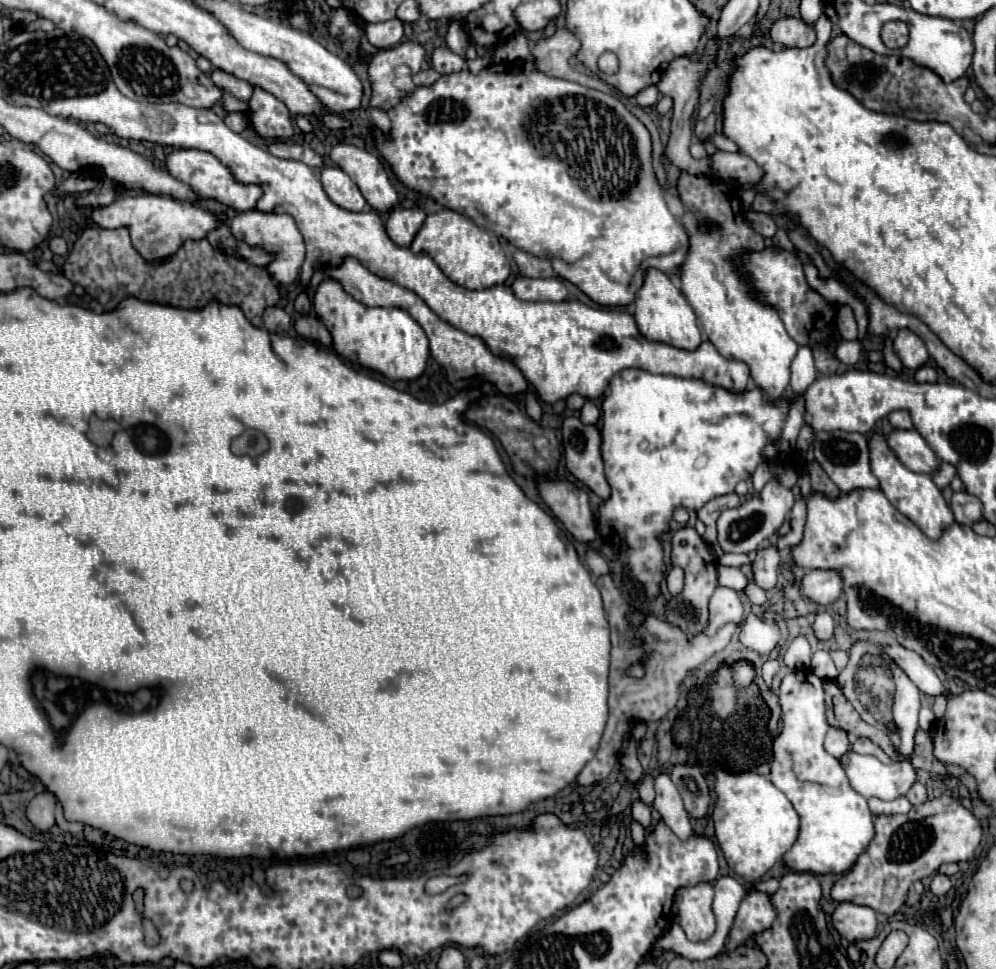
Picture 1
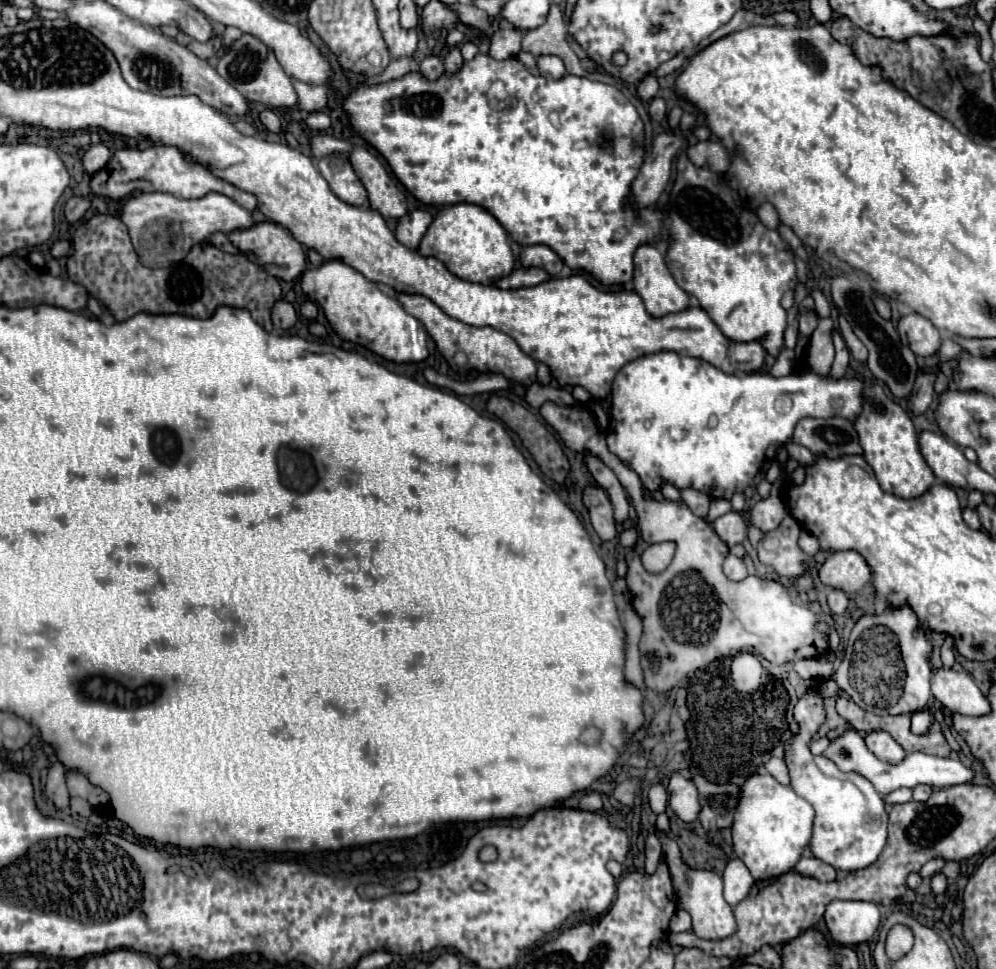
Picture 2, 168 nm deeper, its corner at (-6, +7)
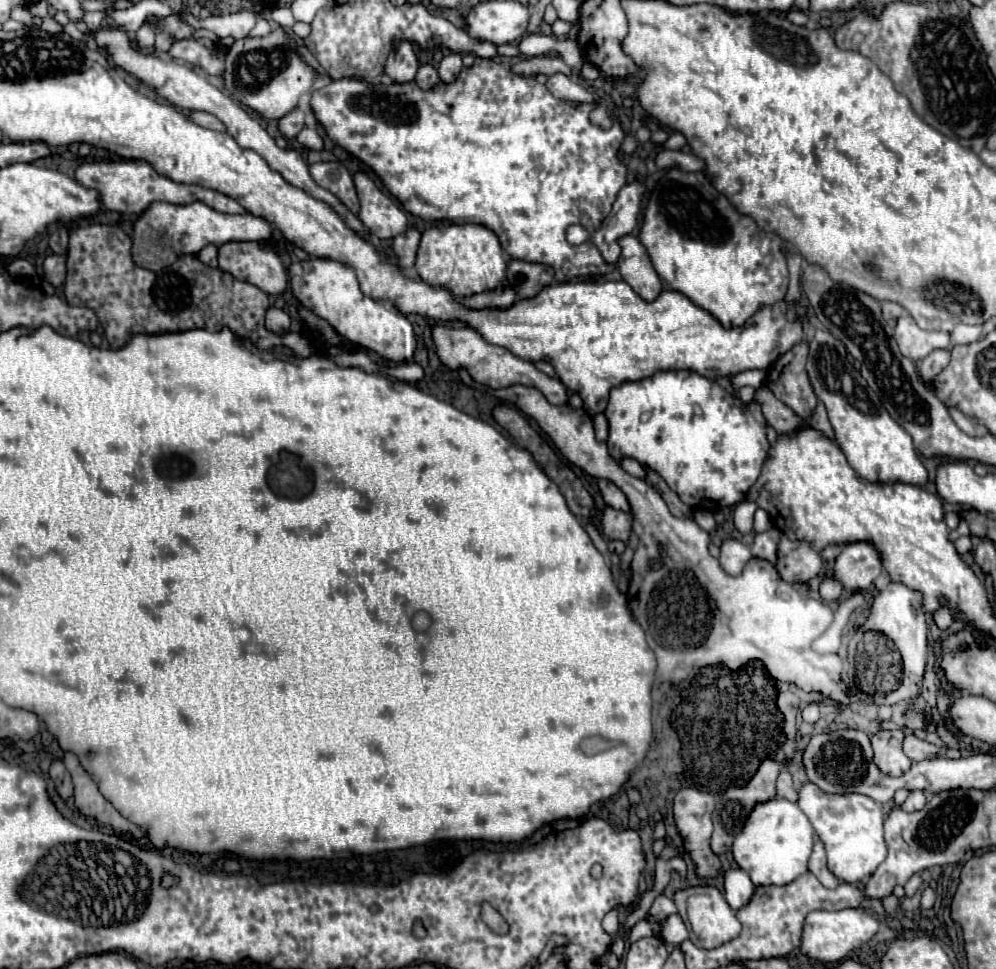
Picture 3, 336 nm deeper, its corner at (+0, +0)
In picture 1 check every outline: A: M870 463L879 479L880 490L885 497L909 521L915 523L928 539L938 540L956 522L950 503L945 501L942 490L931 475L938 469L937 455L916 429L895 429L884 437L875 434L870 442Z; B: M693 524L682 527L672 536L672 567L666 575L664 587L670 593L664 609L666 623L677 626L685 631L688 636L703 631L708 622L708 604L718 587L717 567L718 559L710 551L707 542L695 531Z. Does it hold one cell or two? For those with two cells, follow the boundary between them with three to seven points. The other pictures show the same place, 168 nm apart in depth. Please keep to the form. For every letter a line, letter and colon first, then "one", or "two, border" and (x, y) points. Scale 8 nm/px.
A: two, border (885, 437), (886, 445), (902, 464), (916, 472), (925, 472), (930, 475)
B: two, border (672, 566), (677, 565), (682, 570), (684, 580), (680, 593), (669, 597)

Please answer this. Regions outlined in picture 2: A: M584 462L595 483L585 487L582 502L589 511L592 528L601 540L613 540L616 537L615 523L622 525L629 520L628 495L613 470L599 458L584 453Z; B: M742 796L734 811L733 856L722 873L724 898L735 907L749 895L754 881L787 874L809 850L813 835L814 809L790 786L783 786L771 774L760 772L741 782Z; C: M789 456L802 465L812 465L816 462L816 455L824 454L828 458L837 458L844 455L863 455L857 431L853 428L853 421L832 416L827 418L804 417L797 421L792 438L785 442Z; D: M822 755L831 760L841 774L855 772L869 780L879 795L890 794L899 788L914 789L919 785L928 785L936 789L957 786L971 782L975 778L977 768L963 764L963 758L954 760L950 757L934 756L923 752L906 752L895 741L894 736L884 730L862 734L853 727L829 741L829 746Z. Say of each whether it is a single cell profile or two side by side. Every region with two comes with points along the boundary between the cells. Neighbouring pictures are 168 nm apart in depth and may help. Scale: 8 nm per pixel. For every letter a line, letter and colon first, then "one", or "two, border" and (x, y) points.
A: two, border (594, 484), (600, 486), (608, 495), (613, 506), (613, 514), (616, 521)
B: two, border (733, 856), (740, 859), (754, 880)
C: two, border (790, 441), (807, 447), (815, 455)
D: two, border (864, 734), (863, 739), (866, 747), (883, 762), (895, 764), (907, 752)

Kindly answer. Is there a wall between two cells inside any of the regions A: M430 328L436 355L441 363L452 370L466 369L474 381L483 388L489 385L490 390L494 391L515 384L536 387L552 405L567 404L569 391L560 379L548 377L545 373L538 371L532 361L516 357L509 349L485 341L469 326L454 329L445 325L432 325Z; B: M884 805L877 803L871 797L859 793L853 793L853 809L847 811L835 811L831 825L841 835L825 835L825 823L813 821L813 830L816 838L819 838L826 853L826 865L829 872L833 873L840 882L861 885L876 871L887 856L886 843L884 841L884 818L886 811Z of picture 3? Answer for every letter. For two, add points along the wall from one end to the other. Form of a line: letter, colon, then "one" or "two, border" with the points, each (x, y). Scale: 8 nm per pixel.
A: one
B: one

